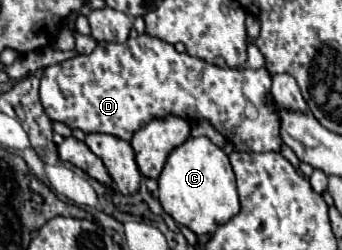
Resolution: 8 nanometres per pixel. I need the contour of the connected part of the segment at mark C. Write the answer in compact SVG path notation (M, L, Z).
M189 137L167 159L159 179L157 197L163 209L181 225L187 225L193 233L215 233L219 225L225 225L239 213L239 195L235 187L235 175L231 163L221 147L213 145L207 137Z

